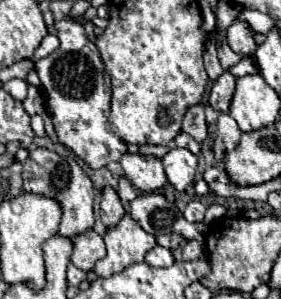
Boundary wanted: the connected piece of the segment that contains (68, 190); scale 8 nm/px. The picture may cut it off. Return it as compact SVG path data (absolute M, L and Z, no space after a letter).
M35 149L29 151L27 161L23 163L23 191L27 193L37 193L55 199L61 205L63 217L59 225L59 235L73 239L89 229L93 229L95 217L93 217L93 197L95 189L91 179L83 173L83 169L71 159L71 157L61 157L49 149Z

